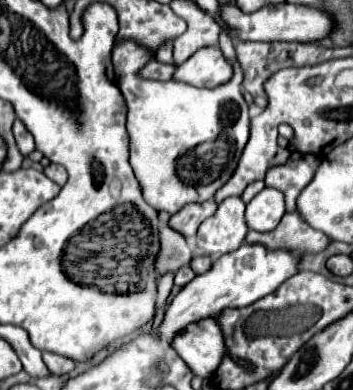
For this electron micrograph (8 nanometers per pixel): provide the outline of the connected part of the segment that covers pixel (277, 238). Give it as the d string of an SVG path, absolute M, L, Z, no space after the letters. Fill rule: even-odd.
M285 213L281 223L269 231L269 233L259 233L259 231L249 231L245 241L249 243L265 243L271 249L285 247L293 253L319 253L327 247L329 237L323 235L321 231L309 227L299 213Z

